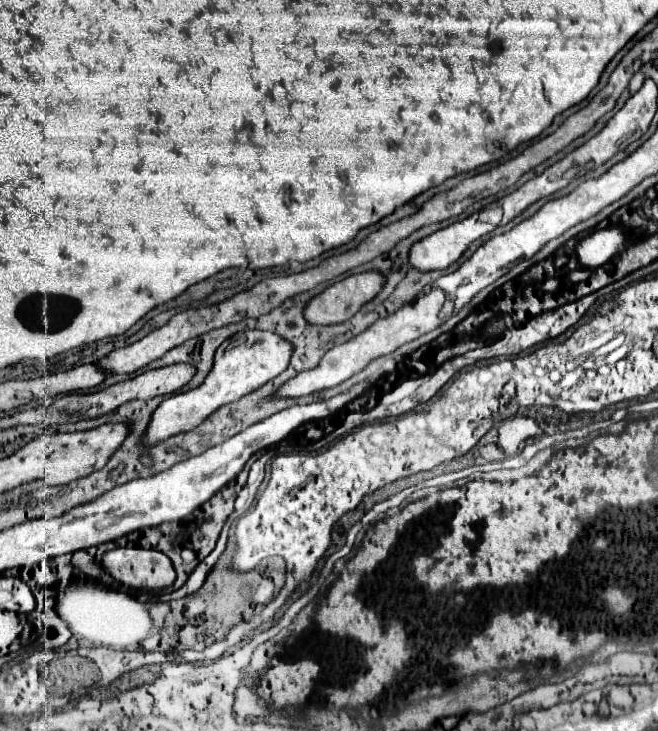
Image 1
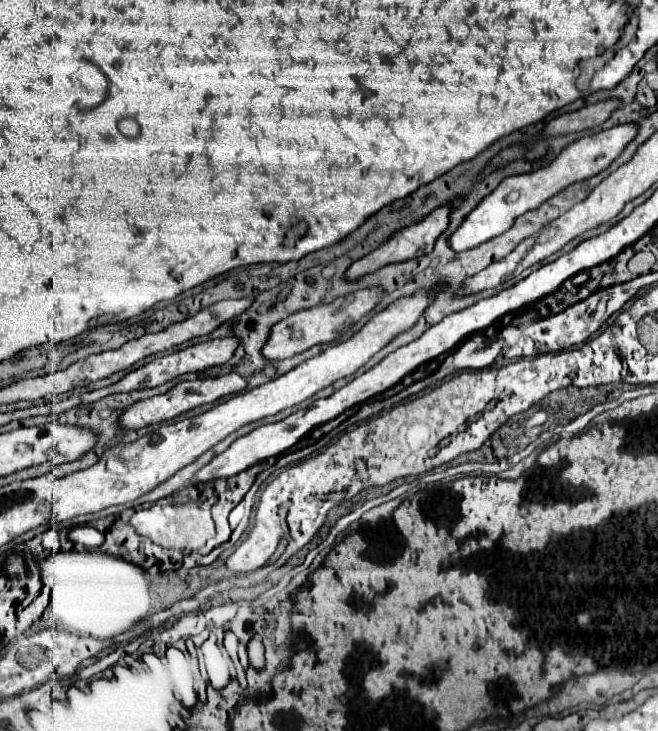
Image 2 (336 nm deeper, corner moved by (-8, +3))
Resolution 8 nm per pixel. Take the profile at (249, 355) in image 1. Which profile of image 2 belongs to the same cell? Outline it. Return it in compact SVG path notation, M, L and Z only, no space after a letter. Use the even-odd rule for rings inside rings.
M366 288L366 290L358 290L354 294L348 294L348 296L340 296L330 304L320 304L320 306L290 314L288 318L284 318L272 326L272 334L266 342L266 346L262 348L262 354L270 360L282 360L282 358L300 354L316 344L334 342L342 332L346 332L350 326L354 326L362 316L372 312L378 306L378 302L382 300L382 296L384 296L384 292L380 288Z

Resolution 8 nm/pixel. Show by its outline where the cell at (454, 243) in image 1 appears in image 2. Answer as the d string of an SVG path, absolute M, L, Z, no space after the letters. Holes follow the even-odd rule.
M622 124L622 126L610 128L610 130L602 130L598 134L592 134L592 136L584 136L584 138L576 140L574 144L570 144L568 148L564 148L558 154L558 158L554 162L550 162L548 166L538 168L534 172L526 172L526 174L518 174L518 176L510 176L510 178L502 180L500 186L492 194L488 194L474 208L474 212L470 212L464 218L462 226L450 236L452 250L464 252L464 250L476 248L478 244L482 244L482 242L486 242L494 236L500 236L502 232L506 232L514 224L514 220L520 214L526 214L526 212L538 208L552 194L558 194L560 190L564 190L566 186L574 184L574 182L596 176L598 172L608 168L620 156L620 152L632 140L632 132L636 132L636 128L632 128L632 126L626 128L626 124Z

